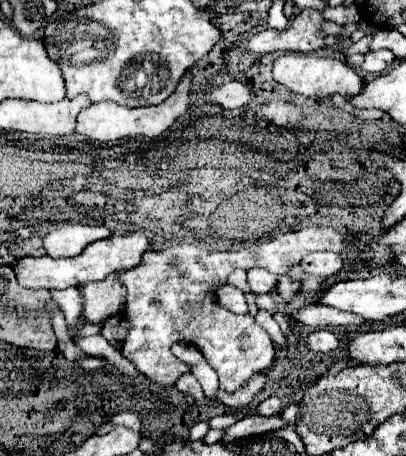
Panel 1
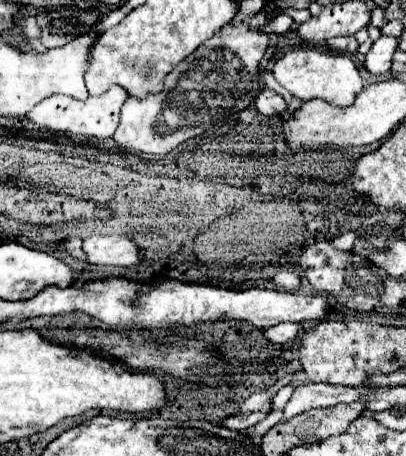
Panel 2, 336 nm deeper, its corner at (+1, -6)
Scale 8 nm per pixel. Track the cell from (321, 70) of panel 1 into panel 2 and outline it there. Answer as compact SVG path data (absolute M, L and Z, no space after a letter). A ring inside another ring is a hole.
M298 49L280 57L272 69L274 79L302 101L326 99L336 105L352 105L356 95L362 91L362 77L348 55L320 53L318 49Z

